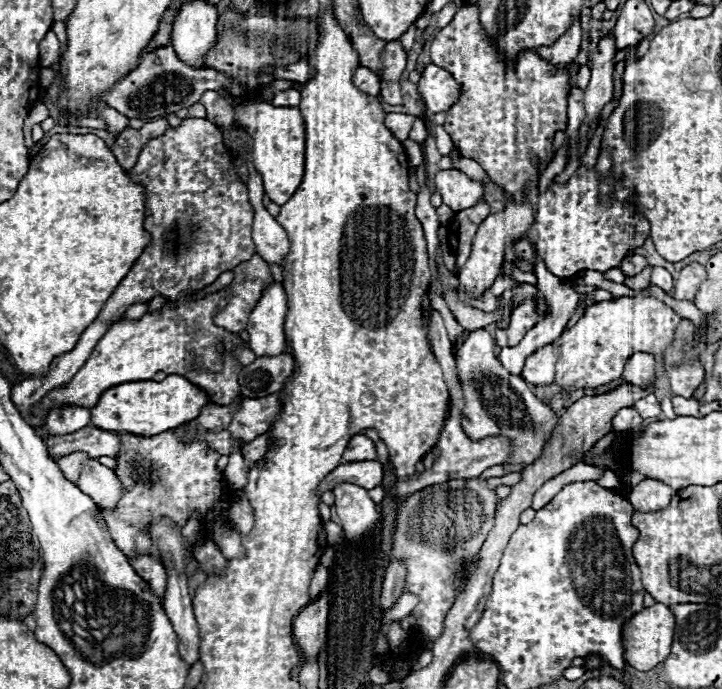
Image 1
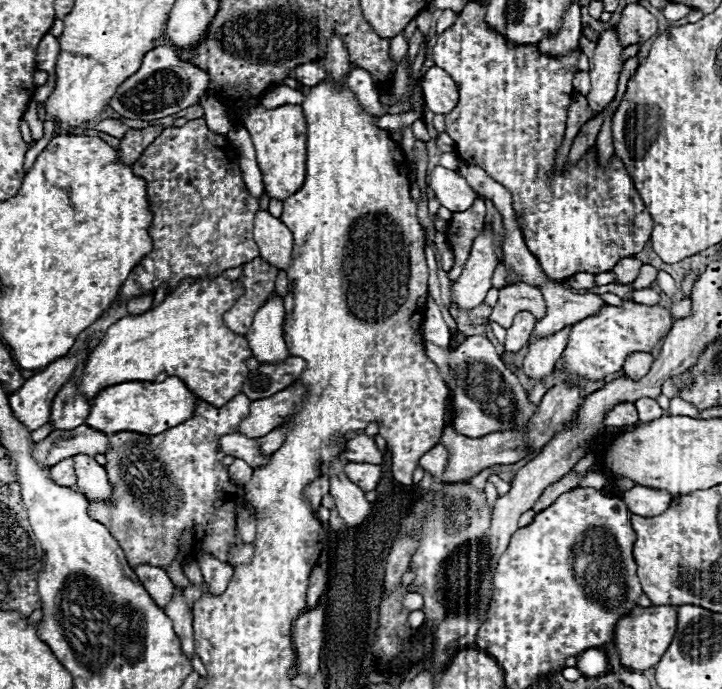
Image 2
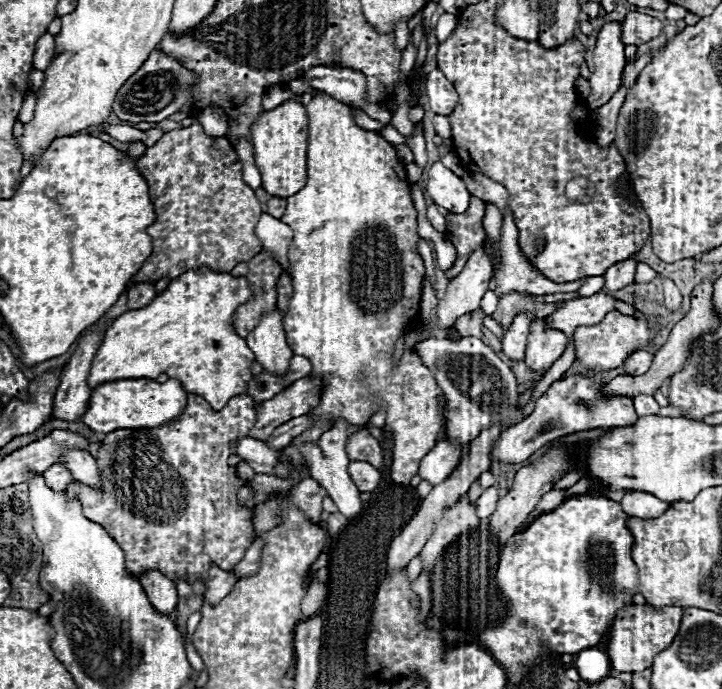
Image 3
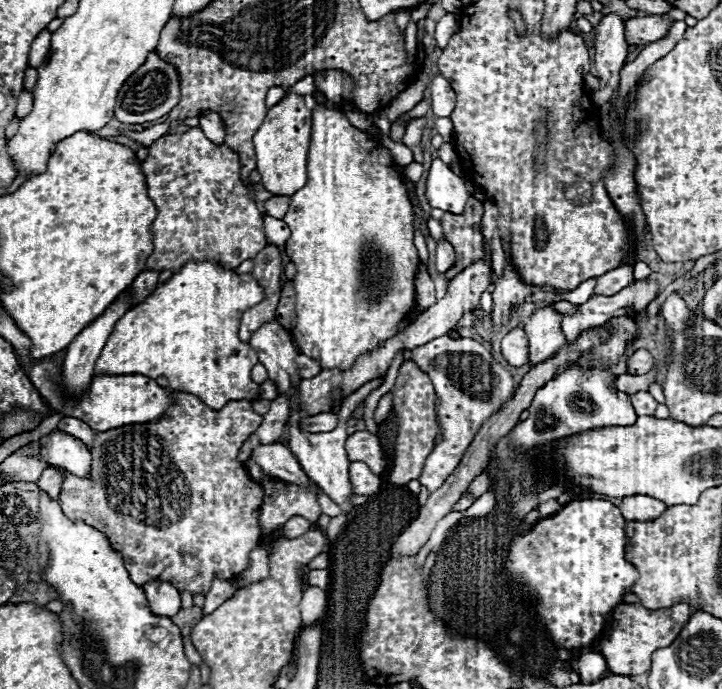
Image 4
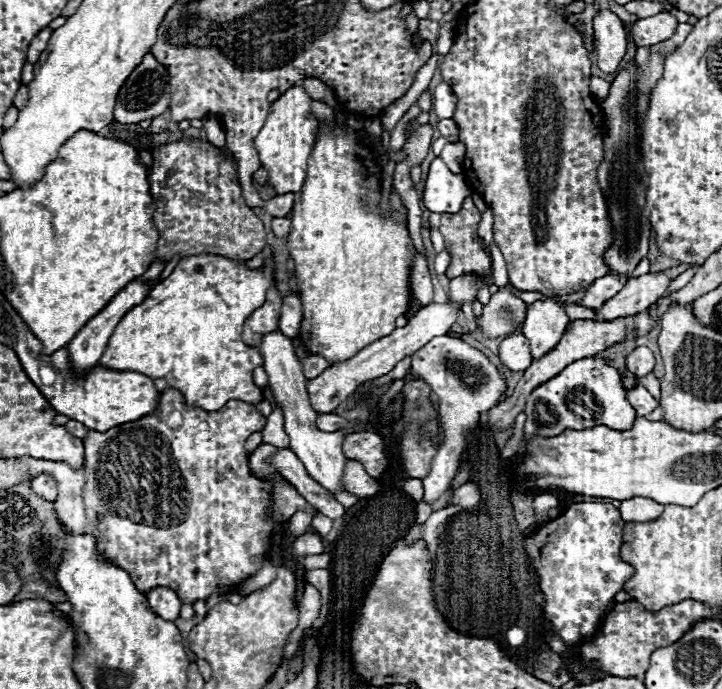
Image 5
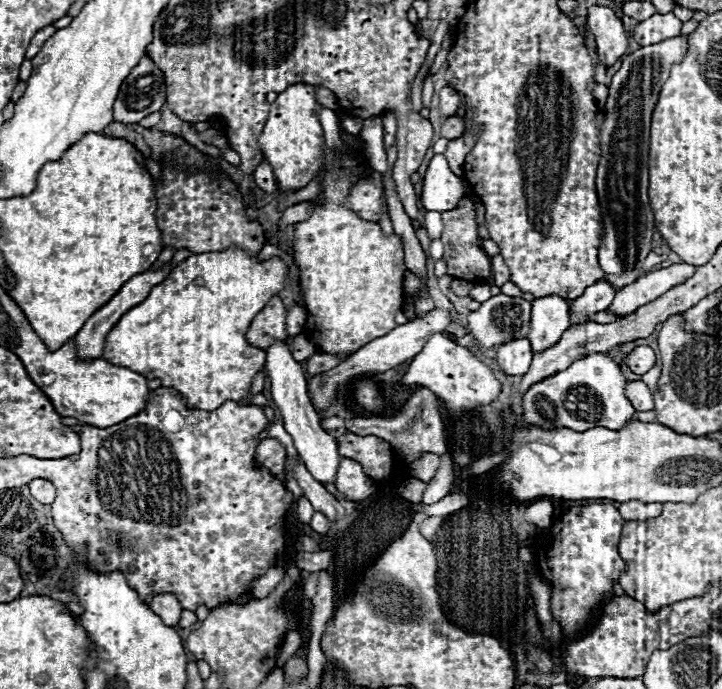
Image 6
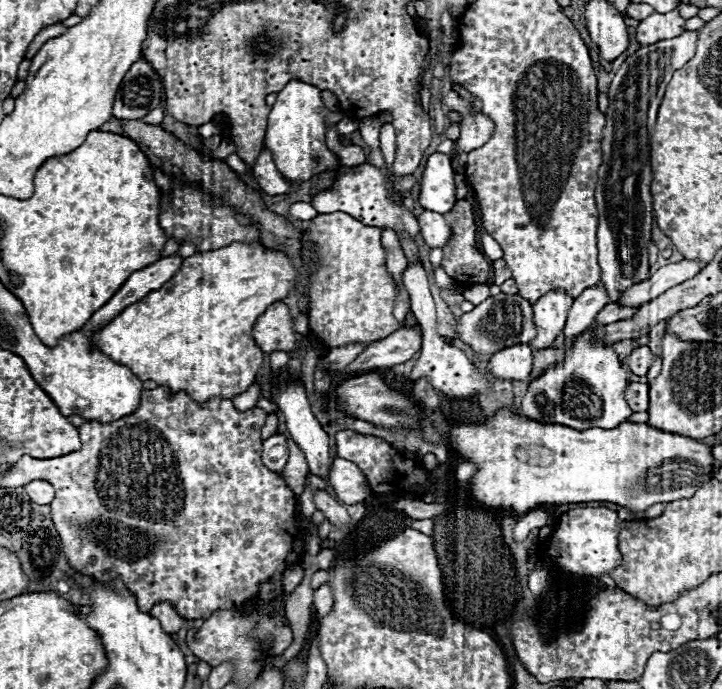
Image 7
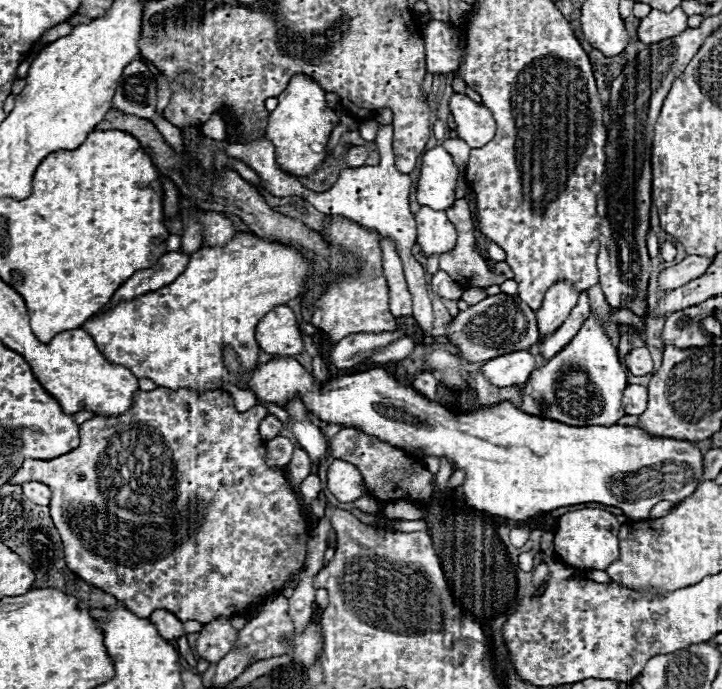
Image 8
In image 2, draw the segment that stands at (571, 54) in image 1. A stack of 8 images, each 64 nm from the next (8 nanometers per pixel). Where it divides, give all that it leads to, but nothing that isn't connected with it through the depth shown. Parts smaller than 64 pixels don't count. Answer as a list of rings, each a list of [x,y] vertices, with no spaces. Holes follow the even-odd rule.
[[[570,4],[562,22],[562,28],[558,34],[542,40],[538,44],[538,50],[546,56],[566,56],[572,50],[578,48],[578,40],[580,40],[580,32],[582,32],[582,24],[580,24],[580,6],[578,4]]]

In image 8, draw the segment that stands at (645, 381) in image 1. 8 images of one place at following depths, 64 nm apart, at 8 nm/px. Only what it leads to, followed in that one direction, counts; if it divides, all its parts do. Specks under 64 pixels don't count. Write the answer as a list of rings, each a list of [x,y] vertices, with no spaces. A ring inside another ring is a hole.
[[[634,348],[628,356],[626,356],[626,368],[634,374],[634,376],[646,376],[652,372],[652,358],[648,348]]]

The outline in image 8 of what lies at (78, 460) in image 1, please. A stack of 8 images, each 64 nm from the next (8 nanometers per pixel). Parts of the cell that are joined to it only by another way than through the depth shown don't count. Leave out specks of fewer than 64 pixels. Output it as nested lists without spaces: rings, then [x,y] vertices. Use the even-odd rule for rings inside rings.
[[[24,482],[22,488],[24,488],[24,494],[34,504],[40,504],[40,506],[48,506],[50,504],[52,492],[50,492],[50,488],[46,484],[42,484],[42,482]]]

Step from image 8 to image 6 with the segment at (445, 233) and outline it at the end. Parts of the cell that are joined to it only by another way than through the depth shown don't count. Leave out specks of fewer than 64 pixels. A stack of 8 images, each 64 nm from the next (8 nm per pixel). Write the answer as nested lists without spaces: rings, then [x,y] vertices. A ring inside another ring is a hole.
[[[428,212],[428,214],[424,216],[424,228],[428,230],[428,234],[430,234],[432,240],[434,240],[434,238],[440,238],[440,234],[442,234],[440,214],[438,214],[438,212]]]

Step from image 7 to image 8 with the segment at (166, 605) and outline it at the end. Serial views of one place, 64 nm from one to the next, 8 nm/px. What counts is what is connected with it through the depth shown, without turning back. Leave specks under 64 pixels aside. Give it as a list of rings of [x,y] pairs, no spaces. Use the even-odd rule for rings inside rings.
[[[158,608],[150,614],[150,620],[158,626],[158,632],[162,634],[162,638],[166,640],[176,640],[184,634],[184,628],[182,628],[182,622],[168,610],[164,608]]]

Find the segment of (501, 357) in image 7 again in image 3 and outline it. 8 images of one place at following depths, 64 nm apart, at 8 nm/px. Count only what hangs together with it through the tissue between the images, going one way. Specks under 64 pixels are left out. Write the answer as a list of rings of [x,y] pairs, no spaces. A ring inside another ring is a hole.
[[[518,314],[502,338],[502,352],[510,360],[522,360],[524,358],[528,332],[530,332],[530,318],[526,314]]]

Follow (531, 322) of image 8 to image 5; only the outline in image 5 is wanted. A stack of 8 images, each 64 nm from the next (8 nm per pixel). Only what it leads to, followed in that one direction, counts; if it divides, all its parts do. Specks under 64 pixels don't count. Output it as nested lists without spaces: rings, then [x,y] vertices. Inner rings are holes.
[[[502,286],[496,294],[492,294],[490,302],[484,306],[482,316],[476,320],[488,338],[516,334],[522,330],[526,308],[526,302],[514,296],[508,286]]]

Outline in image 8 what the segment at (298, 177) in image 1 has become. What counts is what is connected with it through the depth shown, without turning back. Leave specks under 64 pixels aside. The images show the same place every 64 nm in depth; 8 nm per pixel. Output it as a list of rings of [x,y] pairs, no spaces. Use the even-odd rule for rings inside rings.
[[[296,74],[286,90],[278,94],[278,106],[268,116],[266,136],[276,148],[276,162],[292,176],[310,176],[318,172],[326,160],[326,144],[338,124],[338,114],[326,106],[324,94],[326,92],[314,80]]]

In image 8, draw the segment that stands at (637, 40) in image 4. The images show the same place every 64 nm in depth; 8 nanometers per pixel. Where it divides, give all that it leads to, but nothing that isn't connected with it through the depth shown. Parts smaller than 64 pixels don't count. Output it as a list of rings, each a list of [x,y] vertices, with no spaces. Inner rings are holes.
[[[674,8],[672,12],[660,12],[652,10],[638,26],[638,38],[644,44],[660,42],[662,38],[672,38],[674,34],[682,34],[682,30],[688,28],[688,16],[682,14],[680,8]]]

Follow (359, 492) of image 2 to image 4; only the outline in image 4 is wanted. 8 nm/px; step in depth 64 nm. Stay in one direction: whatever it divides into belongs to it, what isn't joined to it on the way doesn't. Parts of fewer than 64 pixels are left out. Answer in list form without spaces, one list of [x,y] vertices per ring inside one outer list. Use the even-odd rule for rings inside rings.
[[[383,378],[374,379],[356,392],[349,395],[345,401],[341,404],[340,410],[337,413],[338,416],[338,426],[330,432],[304,432],[298,428],[298,420],[300,418],[306,418],[308,414],[306,412],[292,412],[290,414],[290,442],[288,442],[288,448],[294,452],[294,456],[298,458],[302,470],[308,474],[308,478],[320,486],[344,512],[350,512],[354,508],[354,504],[350,502],[350,498],[354,496],[352,492],[352,484],[350,484],[350,478],[348,478],[348,466],[350,466],[350,460],[346,458],[346,452],[344,452],[344,442],[348,438],[346,434],[346,422],[354,409],[356,409],[370,394],[371,391],[380,387],[384,382]]]

